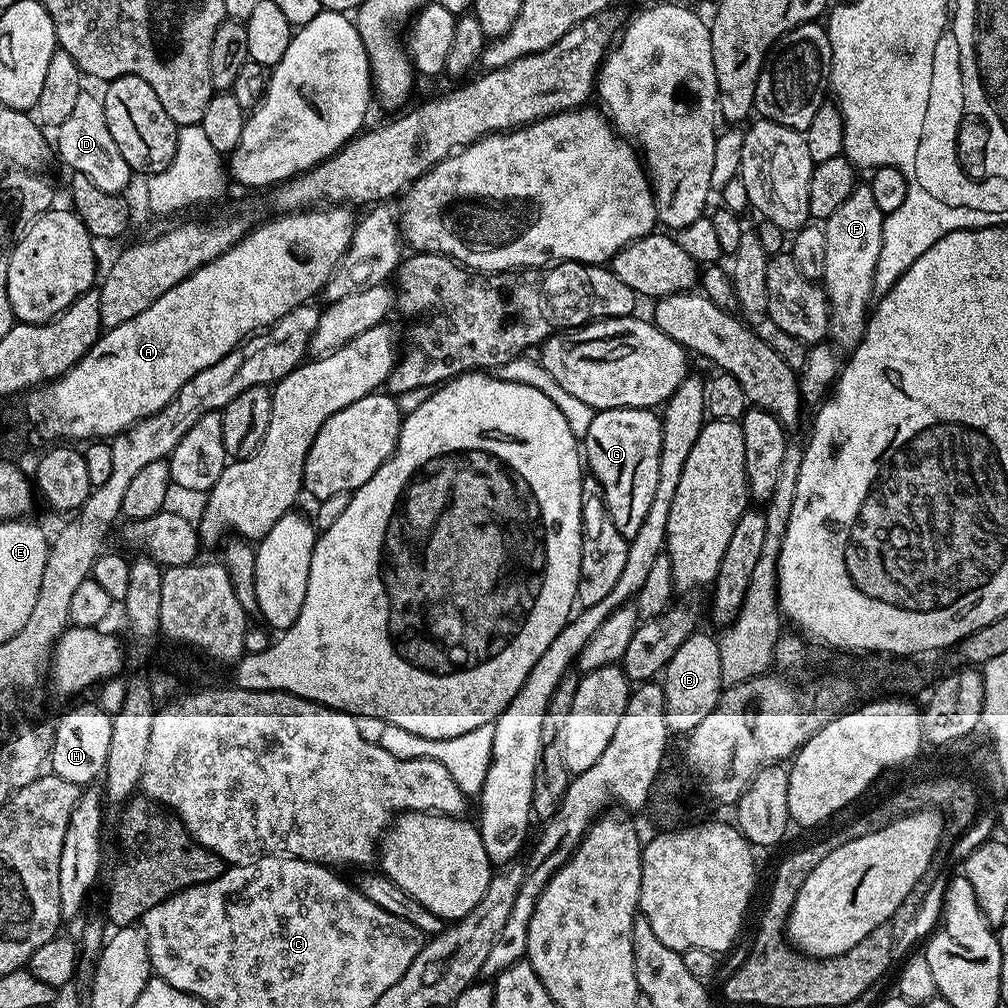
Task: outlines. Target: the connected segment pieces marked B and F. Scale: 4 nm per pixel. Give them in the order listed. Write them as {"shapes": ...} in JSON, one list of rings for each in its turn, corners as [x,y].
{"shapes":[[[[693,633],[680,644],[674,658],[665,666],[662,673],[665,692],[665,718],[669,733],[689,734],[718,704],[724,685],[721,680],[719,641],[713,636]]],[[[857,186],[850,198],[846,198],[846,202],[842,202],[842,206],[838,206],[838,210],[823,221],[826,270],[822,287],[824,295],[828,297],[827,339],[837,349],[851,350],[864,341],[870,305],[874,300],[874,266],[878,266],[878,254],[882,250],[885,215],[885,212],[878,210],[878,202],[874,202],[874,194],[870,194],[867,186]]]]}

